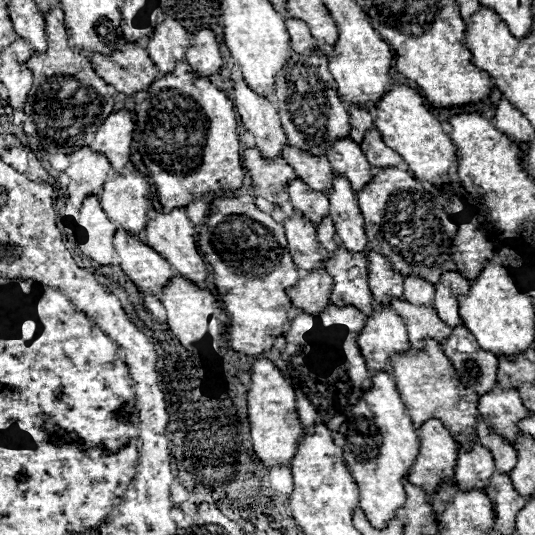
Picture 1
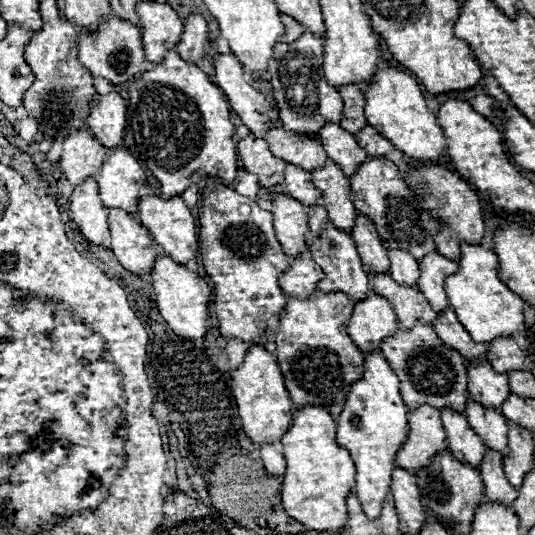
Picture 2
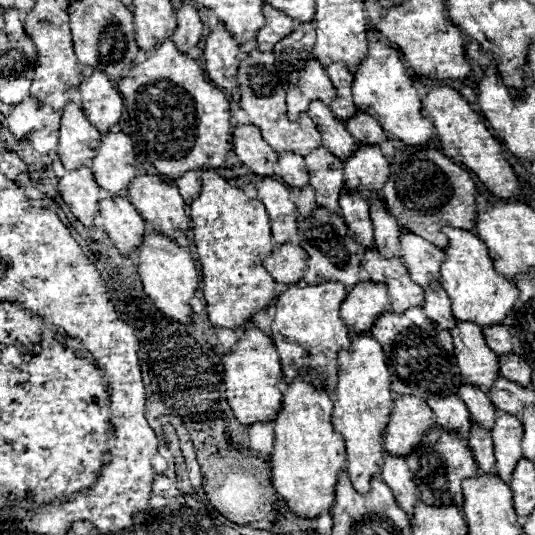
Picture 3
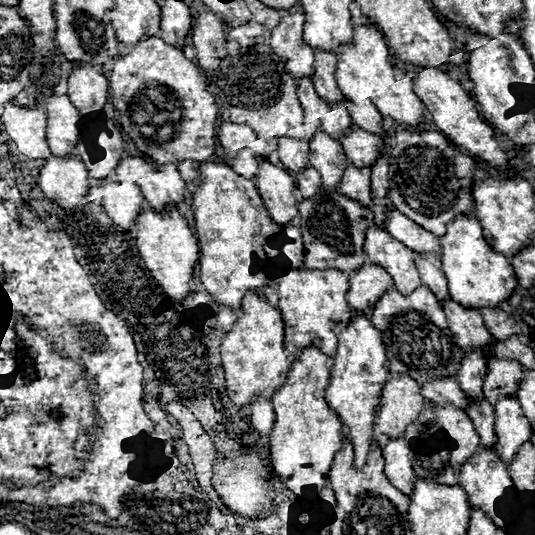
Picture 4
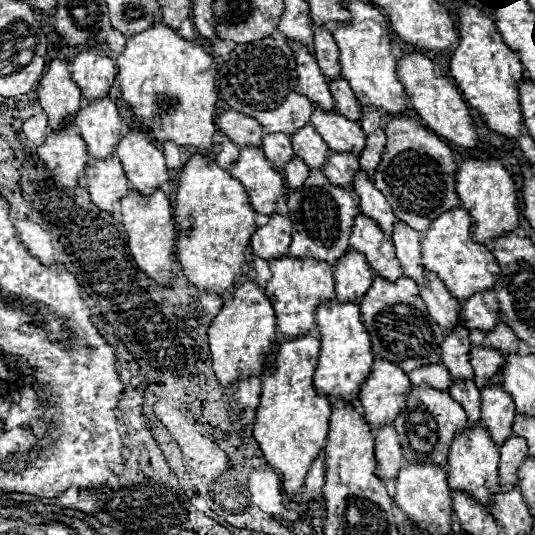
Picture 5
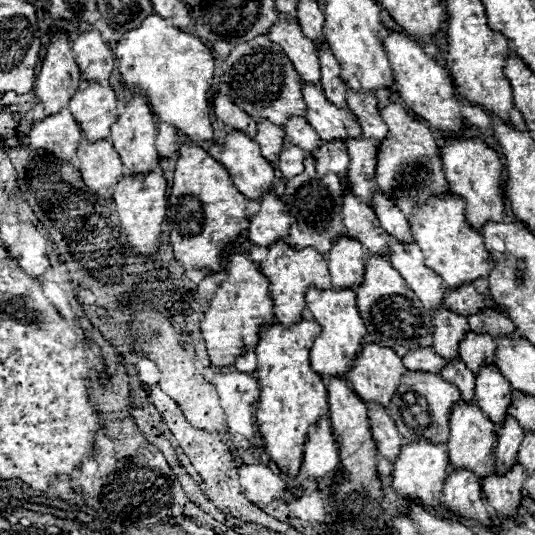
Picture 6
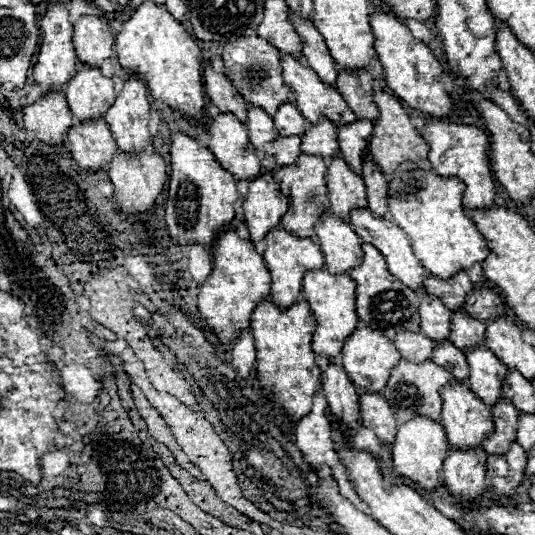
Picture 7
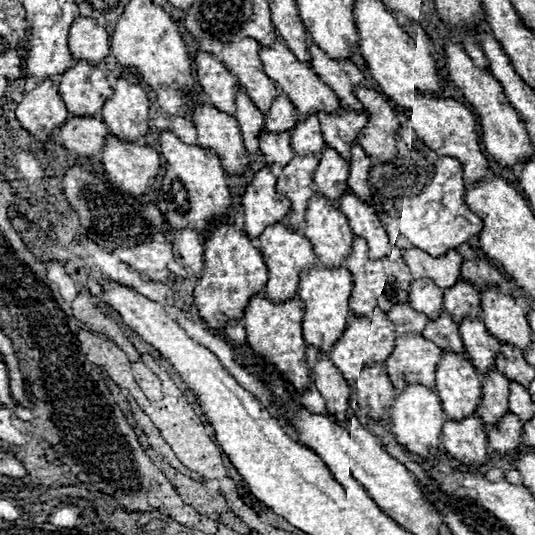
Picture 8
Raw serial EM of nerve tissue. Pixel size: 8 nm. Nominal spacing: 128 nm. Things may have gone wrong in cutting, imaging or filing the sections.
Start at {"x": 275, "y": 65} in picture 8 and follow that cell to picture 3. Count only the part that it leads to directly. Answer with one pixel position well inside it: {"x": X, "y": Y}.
{"x": 366, "y": 173}

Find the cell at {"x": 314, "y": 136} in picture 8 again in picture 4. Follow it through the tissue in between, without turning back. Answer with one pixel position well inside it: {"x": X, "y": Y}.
{"x": 355, "y": 184}

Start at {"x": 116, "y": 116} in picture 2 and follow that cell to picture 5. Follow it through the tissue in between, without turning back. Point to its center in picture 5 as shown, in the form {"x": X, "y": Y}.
{"x": 95, "y": 74}

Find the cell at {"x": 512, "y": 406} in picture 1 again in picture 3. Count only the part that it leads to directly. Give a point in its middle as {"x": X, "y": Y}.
{"x": 481, "y": 367}

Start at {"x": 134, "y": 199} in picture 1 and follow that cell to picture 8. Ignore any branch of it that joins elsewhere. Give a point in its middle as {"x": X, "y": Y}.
{"x": 85, "y": 89}

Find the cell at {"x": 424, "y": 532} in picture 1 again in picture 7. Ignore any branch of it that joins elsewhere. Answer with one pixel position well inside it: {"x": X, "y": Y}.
{"x": 377, "y": 414}

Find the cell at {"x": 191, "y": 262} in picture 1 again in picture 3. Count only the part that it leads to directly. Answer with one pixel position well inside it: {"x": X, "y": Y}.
{"x": 161, "y": 205}

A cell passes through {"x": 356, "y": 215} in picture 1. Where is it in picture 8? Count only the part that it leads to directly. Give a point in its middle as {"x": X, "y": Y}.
{"x": 283, "y": 119}

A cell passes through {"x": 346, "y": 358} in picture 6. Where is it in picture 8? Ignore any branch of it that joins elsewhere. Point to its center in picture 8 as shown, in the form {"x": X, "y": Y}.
{"x": 328, "y": 291}

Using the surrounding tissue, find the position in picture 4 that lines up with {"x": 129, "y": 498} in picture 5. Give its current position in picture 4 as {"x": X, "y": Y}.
{"x": 136, "y": 495}

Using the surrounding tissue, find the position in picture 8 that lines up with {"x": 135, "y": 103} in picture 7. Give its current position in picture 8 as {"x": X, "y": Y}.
{"x": 134, "y": 114}

